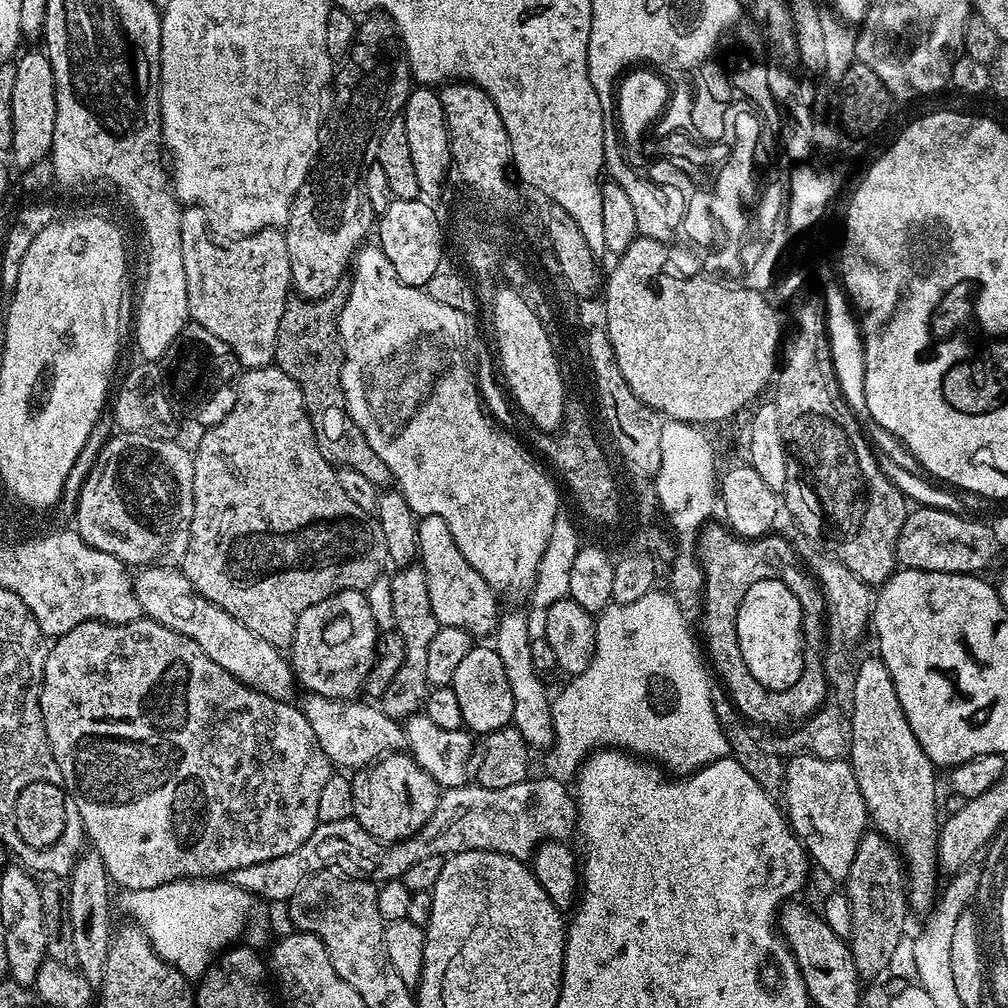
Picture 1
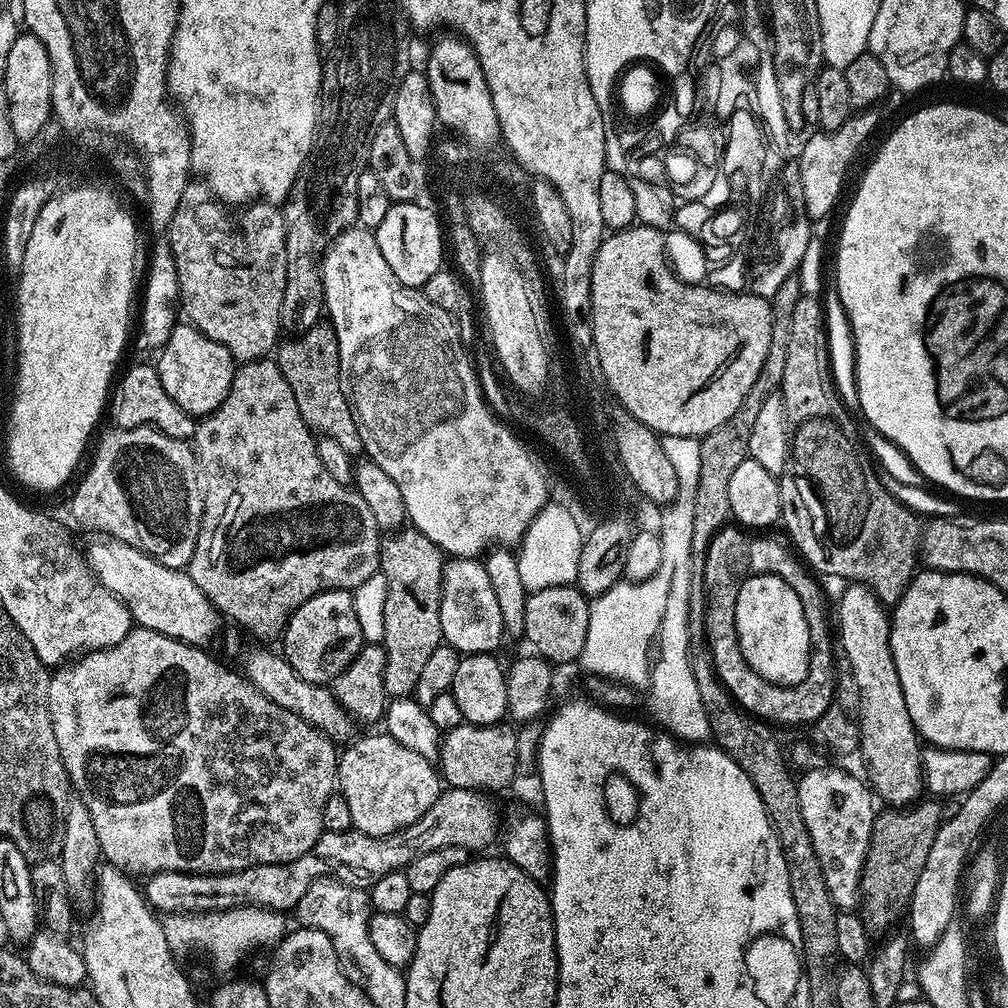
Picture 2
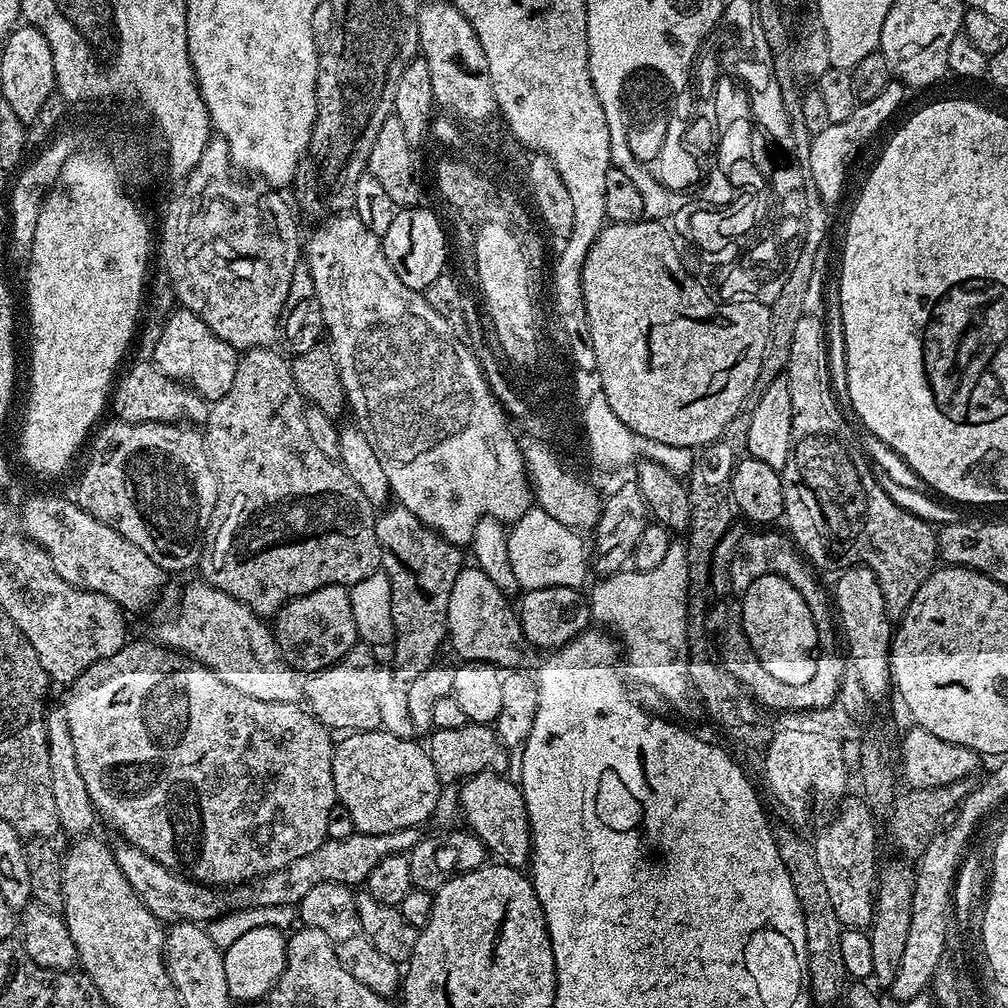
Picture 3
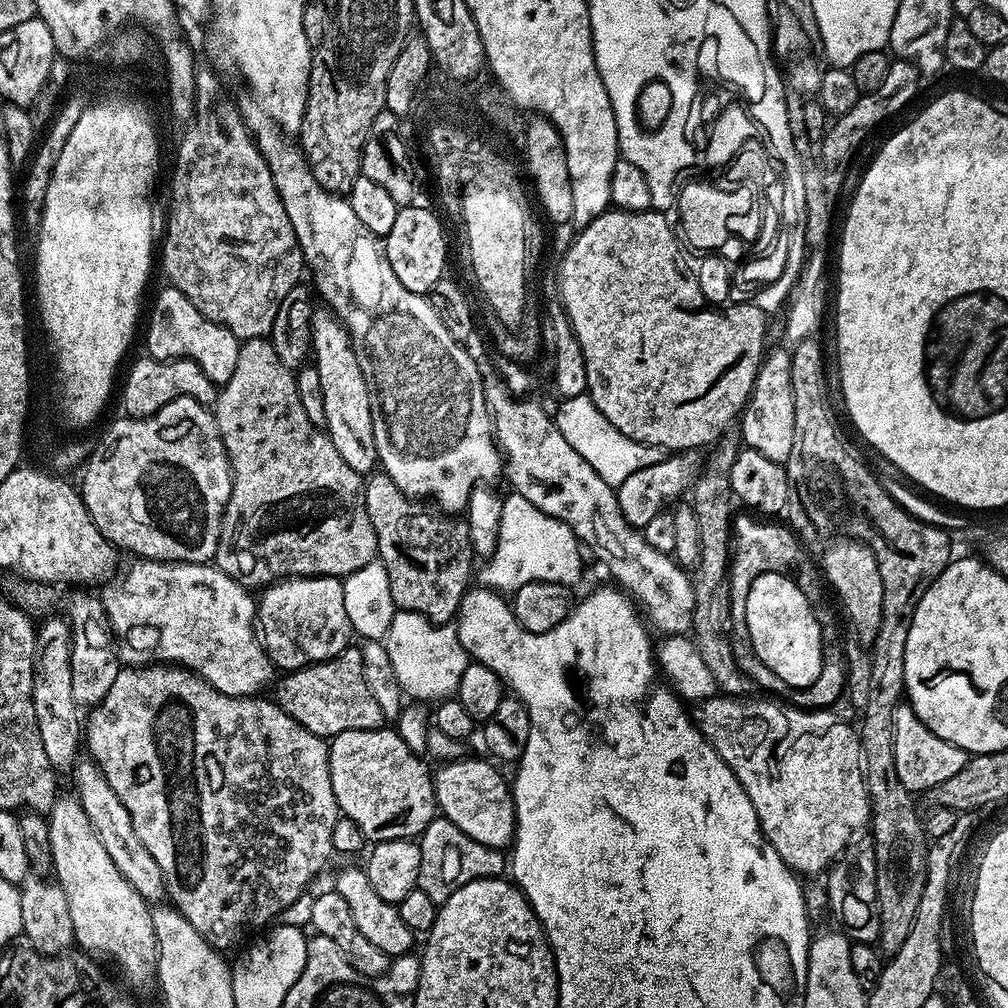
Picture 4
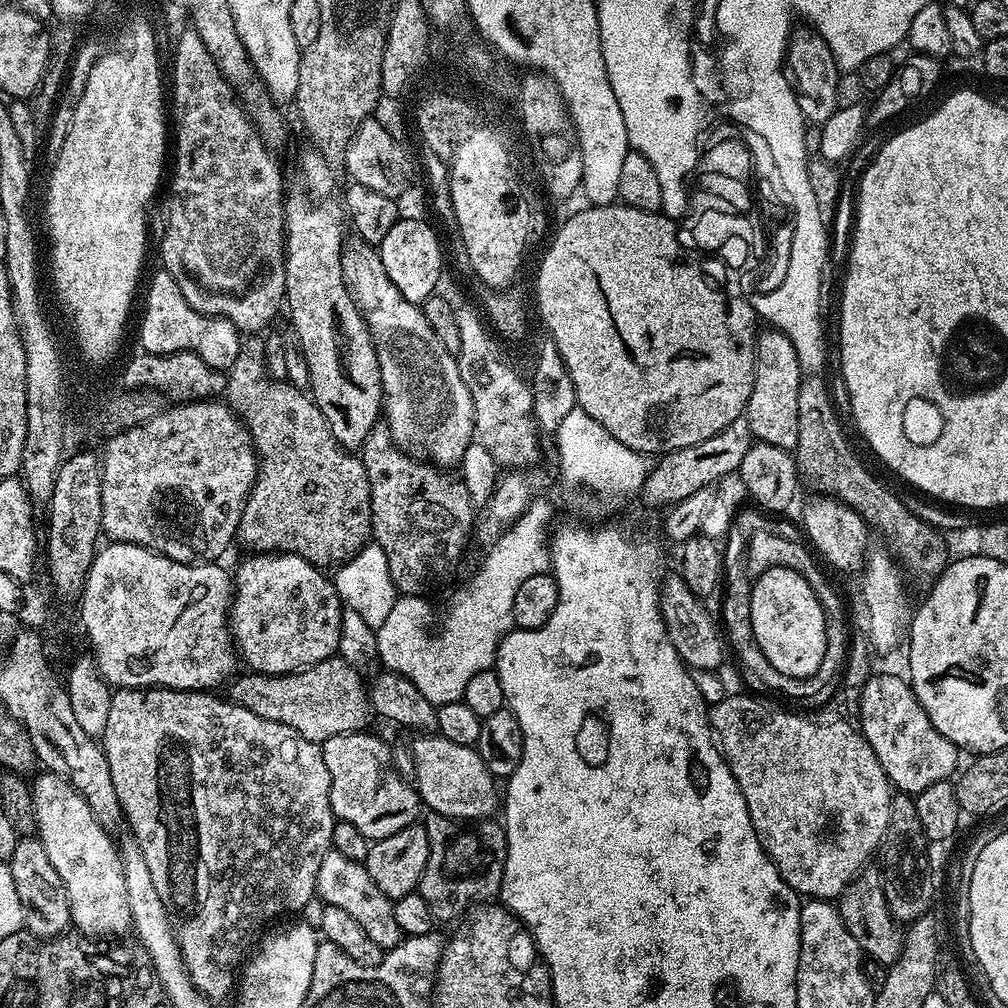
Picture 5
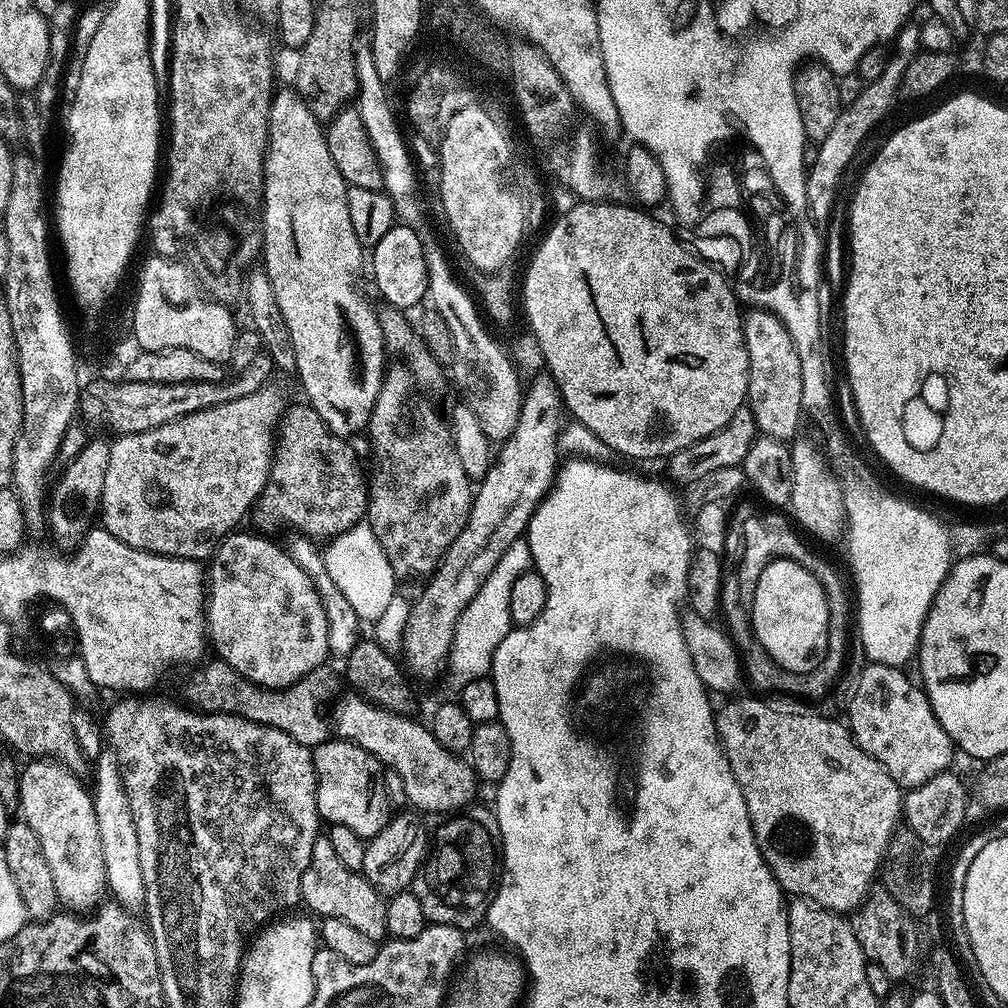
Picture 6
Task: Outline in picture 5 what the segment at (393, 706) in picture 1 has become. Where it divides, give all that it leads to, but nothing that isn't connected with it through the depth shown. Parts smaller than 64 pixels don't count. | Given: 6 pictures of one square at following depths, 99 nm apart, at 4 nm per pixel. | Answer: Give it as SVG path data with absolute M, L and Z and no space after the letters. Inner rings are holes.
M377 422L370 430L362 449L366 478L370 482L370 510L372 511L372 536L374 543L385 552L389 563L389 576L397 593L406 596L427 597L428 592L440 588L456 572L468 535L472 532L472 512L468 492L459 479L448 477L447 471L427 462L413 460L392 442L387 423Z

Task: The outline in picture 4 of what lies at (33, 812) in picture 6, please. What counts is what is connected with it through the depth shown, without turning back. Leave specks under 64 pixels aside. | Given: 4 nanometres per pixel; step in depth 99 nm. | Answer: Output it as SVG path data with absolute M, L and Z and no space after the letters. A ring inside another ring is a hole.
M57 795L46 819L50 830L52 872L66 894L66 906L70 906L75 943L85 953L101 961L109 960L120 971L119 979L129 984L129 989L153 987L156 984L156 935L149 901L143 900L138 890L118 874L118 866L114 866L110 854L106 854L98 834L94 834L94 826L90 826L90 818L86 818L86 810L82 810L75 795Z

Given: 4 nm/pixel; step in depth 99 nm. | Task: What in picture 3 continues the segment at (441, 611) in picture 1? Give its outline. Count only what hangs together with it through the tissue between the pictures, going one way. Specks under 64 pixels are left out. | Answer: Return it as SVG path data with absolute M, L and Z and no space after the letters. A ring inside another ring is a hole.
M466 566L454 578L454 590L450 590L448 607L448 634L452 648L464 662L495 664L504 670L517 667L520 660L520 618L515 607L508 605L509 597L482 574L475 566Z

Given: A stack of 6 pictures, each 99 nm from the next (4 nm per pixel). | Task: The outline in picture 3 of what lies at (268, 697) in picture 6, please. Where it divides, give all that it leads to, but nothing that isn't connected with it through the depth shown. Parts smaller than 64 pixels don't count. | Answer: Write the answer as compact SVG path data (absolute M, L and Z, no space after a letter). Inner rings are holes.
M357 642L338 663L332 664L328 668L322 668L307 677L308 684L306 680L302 688L306 700L308 696L307 707L312 715L319 718L330 730L345 728L343 731L351 734L353 732L374 732L380 728L382 713L378 711L378 701L374 691L374 670L378 667L375 654L377 653L371 644Z

